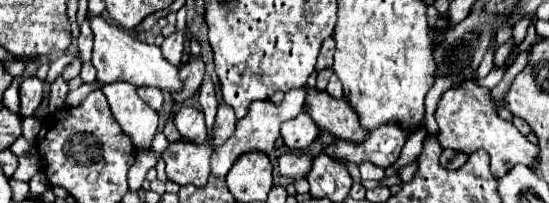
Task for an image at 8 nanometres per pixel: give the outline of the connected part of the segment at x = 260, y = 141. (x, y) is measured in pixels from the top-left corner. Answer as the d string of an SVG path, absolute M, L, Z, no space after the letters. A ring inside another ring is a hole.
M306 87L292 89L284 95L284 105L272 105L270 101L254 101L246 113L246 117L238 119L234 135L222 145L214 149L212 155L212 177L224 179L230 171L230 167L236 163L236 159L248 151L262 151L270 153L274 149L274 143L280 135L280 125L288 119L294 119L298 113L302 113L306 95Z

